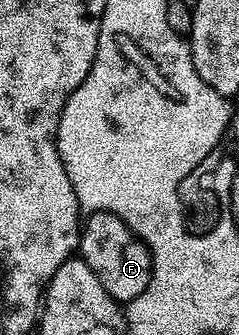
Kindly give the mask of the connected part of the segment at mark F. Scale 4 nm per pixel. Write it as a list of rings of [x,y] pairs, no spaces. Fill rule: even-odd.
[[[106,208],[82,211],[78,253],[83,262],[93,268],[105,292],[109,292],[109,296],[113,296],[120,304],[132,302],[136,305],[140,300],[145,300],[148,288],[156,281],[158,274],[155,273],[155,250],[149,251],[148,248],[152,242],[151,235],[139,231],[137,224],[129,221],[129,216],[116,215],[114,210]]]

